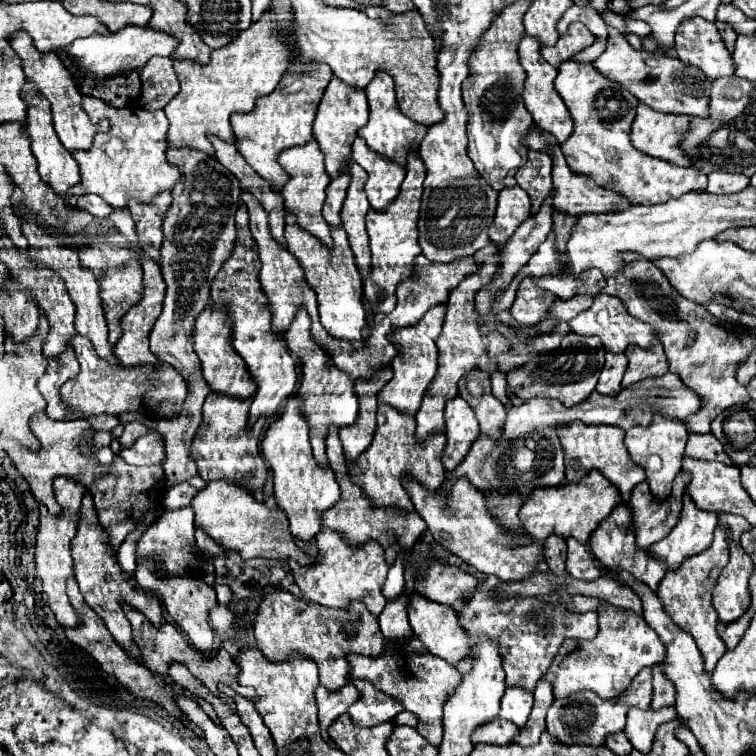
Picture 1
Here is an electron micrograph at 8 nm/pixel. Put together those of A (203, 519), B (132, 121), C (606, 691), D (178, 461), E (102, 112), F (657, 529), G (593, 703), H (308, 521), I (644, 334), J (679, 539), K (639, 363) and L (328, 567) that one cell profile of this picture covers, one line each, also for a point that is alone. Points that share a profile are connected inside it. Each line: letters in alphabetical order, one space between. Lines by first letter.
A
B E
C
D
F
G
H
I
J
K
L

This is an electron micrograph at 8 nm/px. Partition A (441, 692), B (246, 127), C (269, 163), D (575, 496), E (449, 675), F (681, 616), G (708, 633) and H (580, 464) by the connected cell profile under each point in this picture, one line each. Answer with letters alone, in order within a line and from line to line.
A E
B C
D
F G
H

